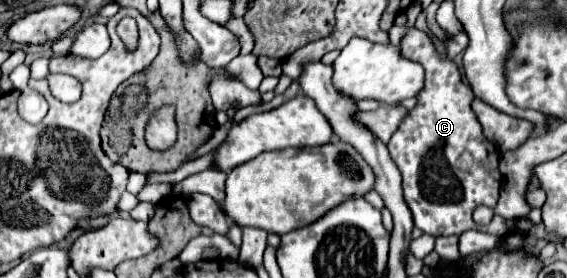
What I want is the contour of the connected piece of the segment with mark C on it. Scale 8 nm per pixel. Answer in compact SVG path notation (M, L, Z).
M410 28L402 40L400 40L400 52L414 62L420 62L426 70L426 80L424 80L424 88L418 92L416 100L418 104L408 112L408 116L402 120L400 128L392 134L390 142L388 142L388 150L390 156L394 160L394 164L398 166L400 174L402 174L402 186L404 186L404 200L408 202L408 208L412 210L414 216L414 226L418 226L420 230L424 230L424 234L430 234L434 238L438 236L460 236L462 232L468 230L480 230L480 232L488 232L494 234L498 238L506 236L506 234L528 234L528 230L532 228L532 222L528 218L518 218L516 220L516 228L508 228L506 220L502 216L494 216L490 224L480 226L472 220L472 212L476 206L484 204L494 208L500 196L500 186L502 186L502 176L498 170L498 148L482 134L482 126L472 110L472 100L474 100L474 92L470 90L470 86L466 86L462 82L460 70L456 66L456 62L442 58L442 54L436 50L434 42L430 40L430 36L418 28Z

